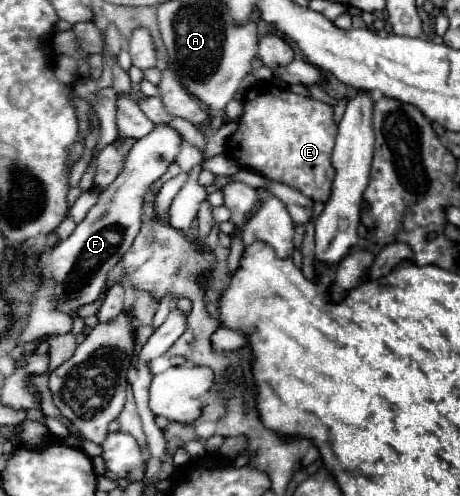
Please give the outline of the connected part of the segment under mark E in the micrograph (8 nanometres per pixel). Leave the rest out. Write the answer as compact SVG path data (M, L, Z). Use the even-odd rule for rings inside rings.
M255 84L245 92L245 112L237 132L227 140L225 154L243 168L263 174L275 182L297 188L315 202L327 202L333 186L331 154L337 136L333 106L295 94L287 88L275 90L267 84Z

